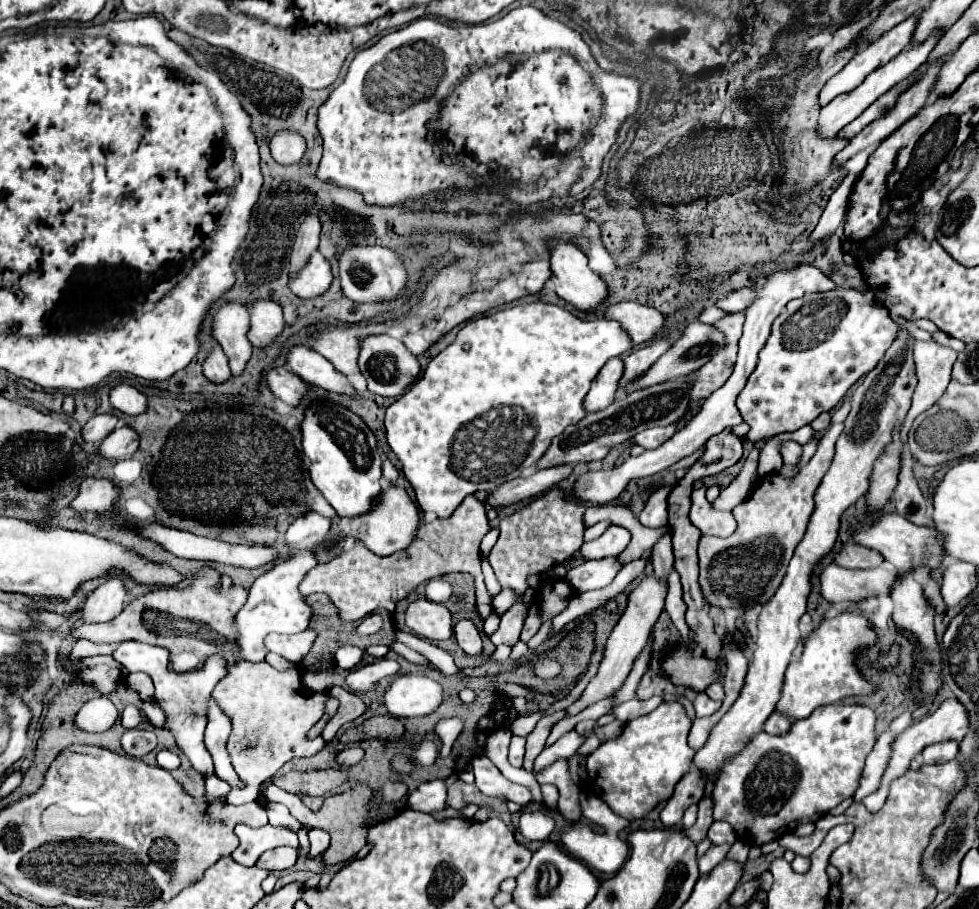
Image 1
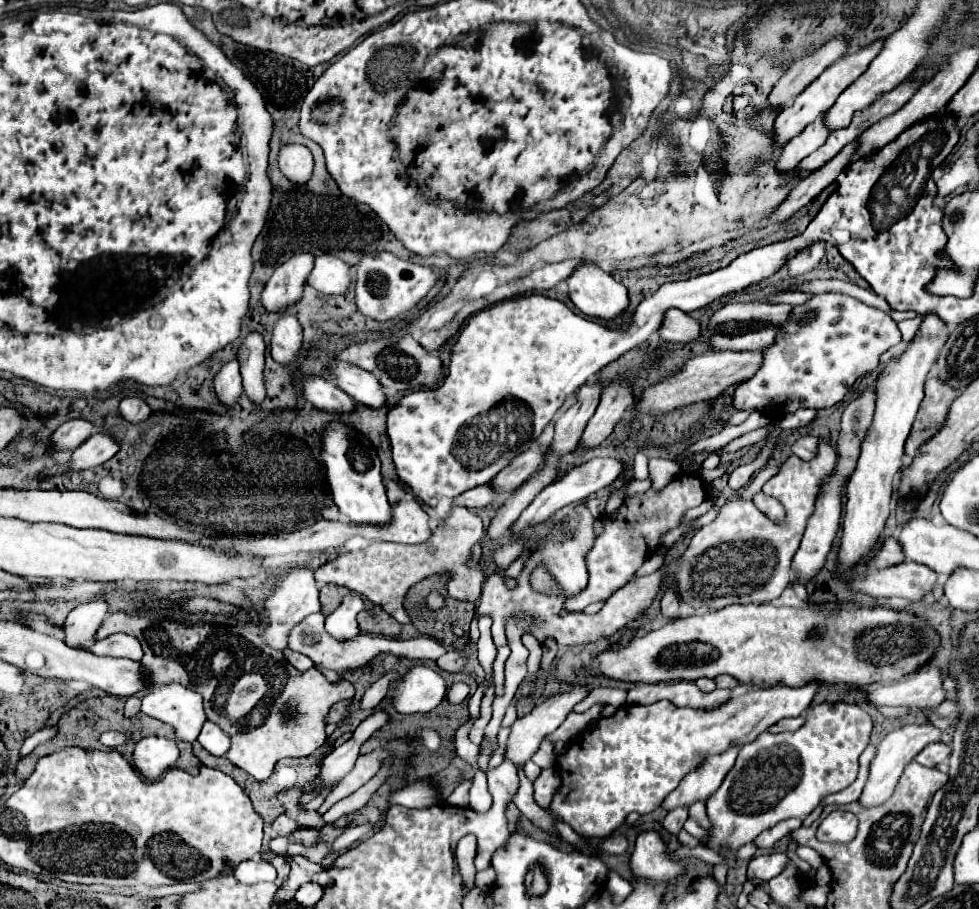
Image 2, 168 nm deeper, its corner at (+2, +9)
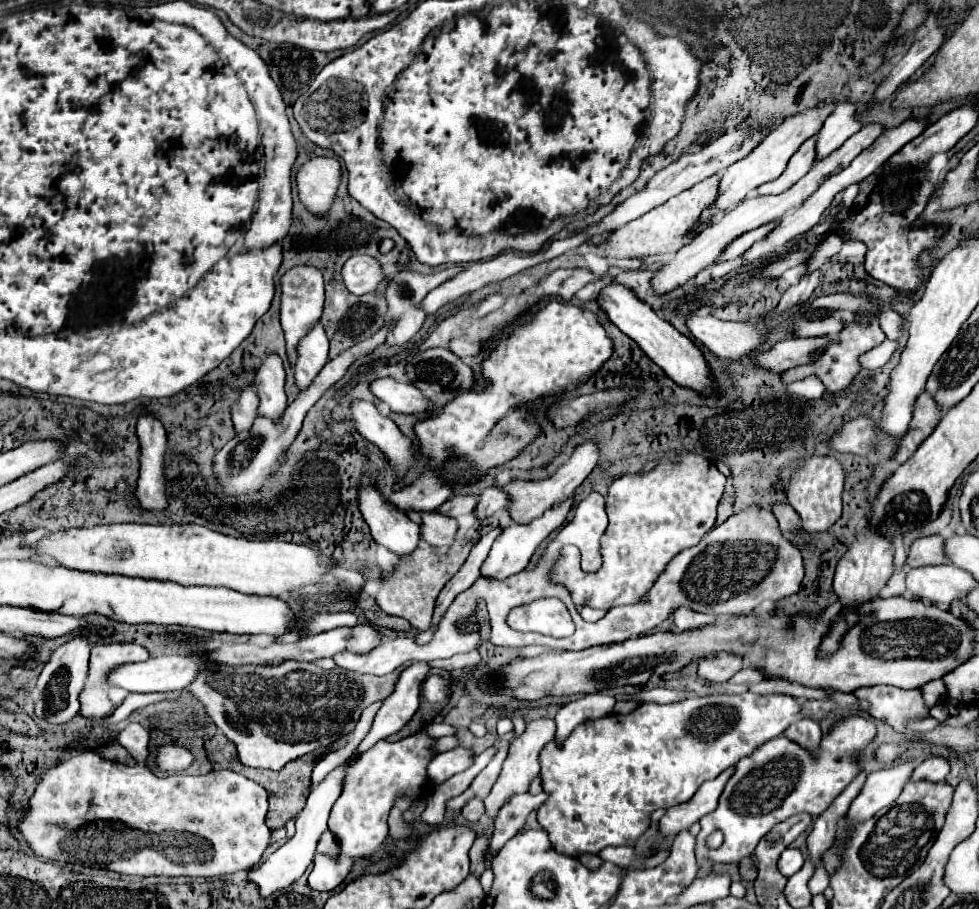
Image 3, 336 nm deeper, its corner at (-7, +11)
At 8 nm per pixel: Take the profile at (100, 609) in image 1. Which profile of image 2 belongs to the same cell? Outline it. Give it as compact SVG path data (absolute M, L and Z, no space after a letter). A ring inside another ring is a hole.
M91 600L79 604L75 610L71 610L71 614L65 620L63 640L71 644L71 648L89 648L105 616L107 616L105 600Z

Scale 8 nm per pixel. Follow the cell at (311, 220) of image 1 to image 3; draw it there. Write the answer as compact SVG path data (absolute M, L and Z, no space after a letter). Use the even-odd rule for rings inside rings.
M294 266L290 268L282 278L280 278L280 322L286 334L286 350L288 358L294 364L294 346L298 344L298 338L310 330L314 322L320 320L322 314L322 304L324 304L324 282L322 282L322 272L314 266Z

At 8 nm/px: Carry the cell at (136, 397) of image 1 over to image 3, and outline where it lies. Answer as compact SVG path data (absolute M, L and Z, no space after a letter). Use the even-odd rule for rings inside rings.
M140 414L136 430L142 446L136 498L146 510L164 510L166 490L164 490L162 466L166 452L166 430L162 422L152 414Z

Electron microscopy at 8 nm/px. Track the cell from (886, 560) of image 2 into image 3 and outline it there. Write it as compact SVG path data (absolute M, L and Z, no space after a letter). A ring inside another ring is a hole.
M924 536L912 542L908 552L908 566L926 566L926 564L944 564L942 558L942 536Z

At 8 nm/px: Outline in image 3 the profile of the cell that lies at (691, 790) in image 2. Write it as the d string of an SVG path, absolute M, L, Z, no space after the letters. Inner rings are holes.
M734 768L724 770L718 778L702 784L698 788L698 792L694 794L694 798L678 804L674 808L668 808L666 814L660 818L662 836L670 836L670 834L674 836L674 834L678 834L678 830L690 828L702 816L712 812L718 806L718 798L720 798L720 794L722 794L722 790L724 790L724 786L732 774L734 774Z

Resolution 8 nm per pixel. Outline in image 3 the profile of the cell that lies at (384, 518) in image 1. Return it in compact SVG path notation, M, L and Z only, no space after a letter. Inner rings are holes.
M420 512L420 514L422 514L422 540L436 548L452 546L454 534L458 530L456 520L438 512Z

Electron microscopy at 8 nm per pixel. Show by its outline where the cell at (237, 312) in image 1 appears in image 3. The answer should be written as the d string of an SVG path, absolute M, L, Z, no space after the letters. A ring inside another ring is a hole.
M268 352L262 364L256 368L254 384L260 398L258 412L268 418L280 418L282 410L286 408L286 394L284 394L284 368L276 352Z

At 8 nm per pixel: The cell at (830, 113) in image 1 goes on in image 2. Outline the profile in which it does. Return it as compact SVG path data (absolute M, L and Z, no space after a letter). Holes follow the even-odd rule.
M823 116L805 128L803 134L795 136L781 152L781 158L775 162L775 170L781 174L791 172L805 156L815 152L829 136L829 130L823 126Z

